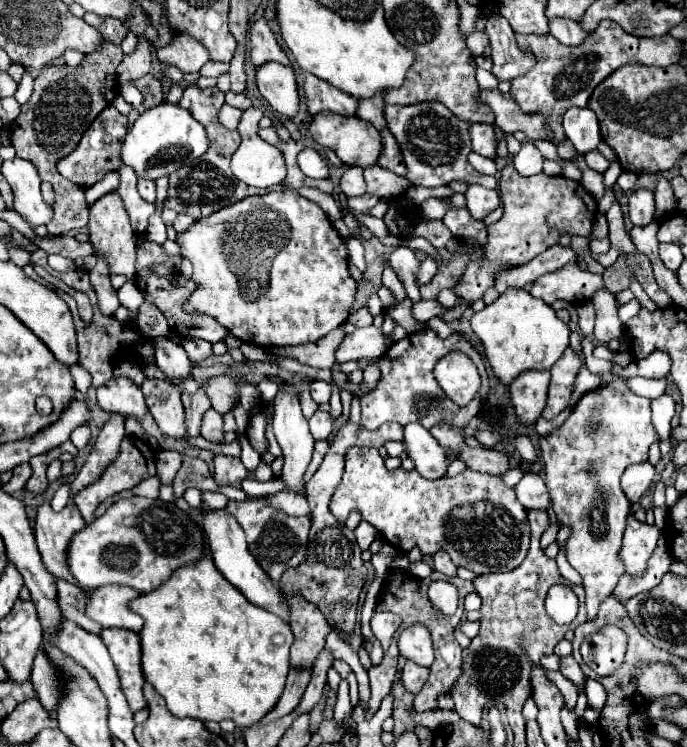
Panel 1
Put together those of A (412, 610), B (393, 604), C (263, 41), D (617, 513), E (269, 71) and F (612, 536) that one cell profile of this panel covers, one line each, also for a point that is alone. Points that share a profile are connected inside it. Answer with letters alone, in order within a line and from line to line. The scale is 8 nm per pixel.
A B
C
D F
E

